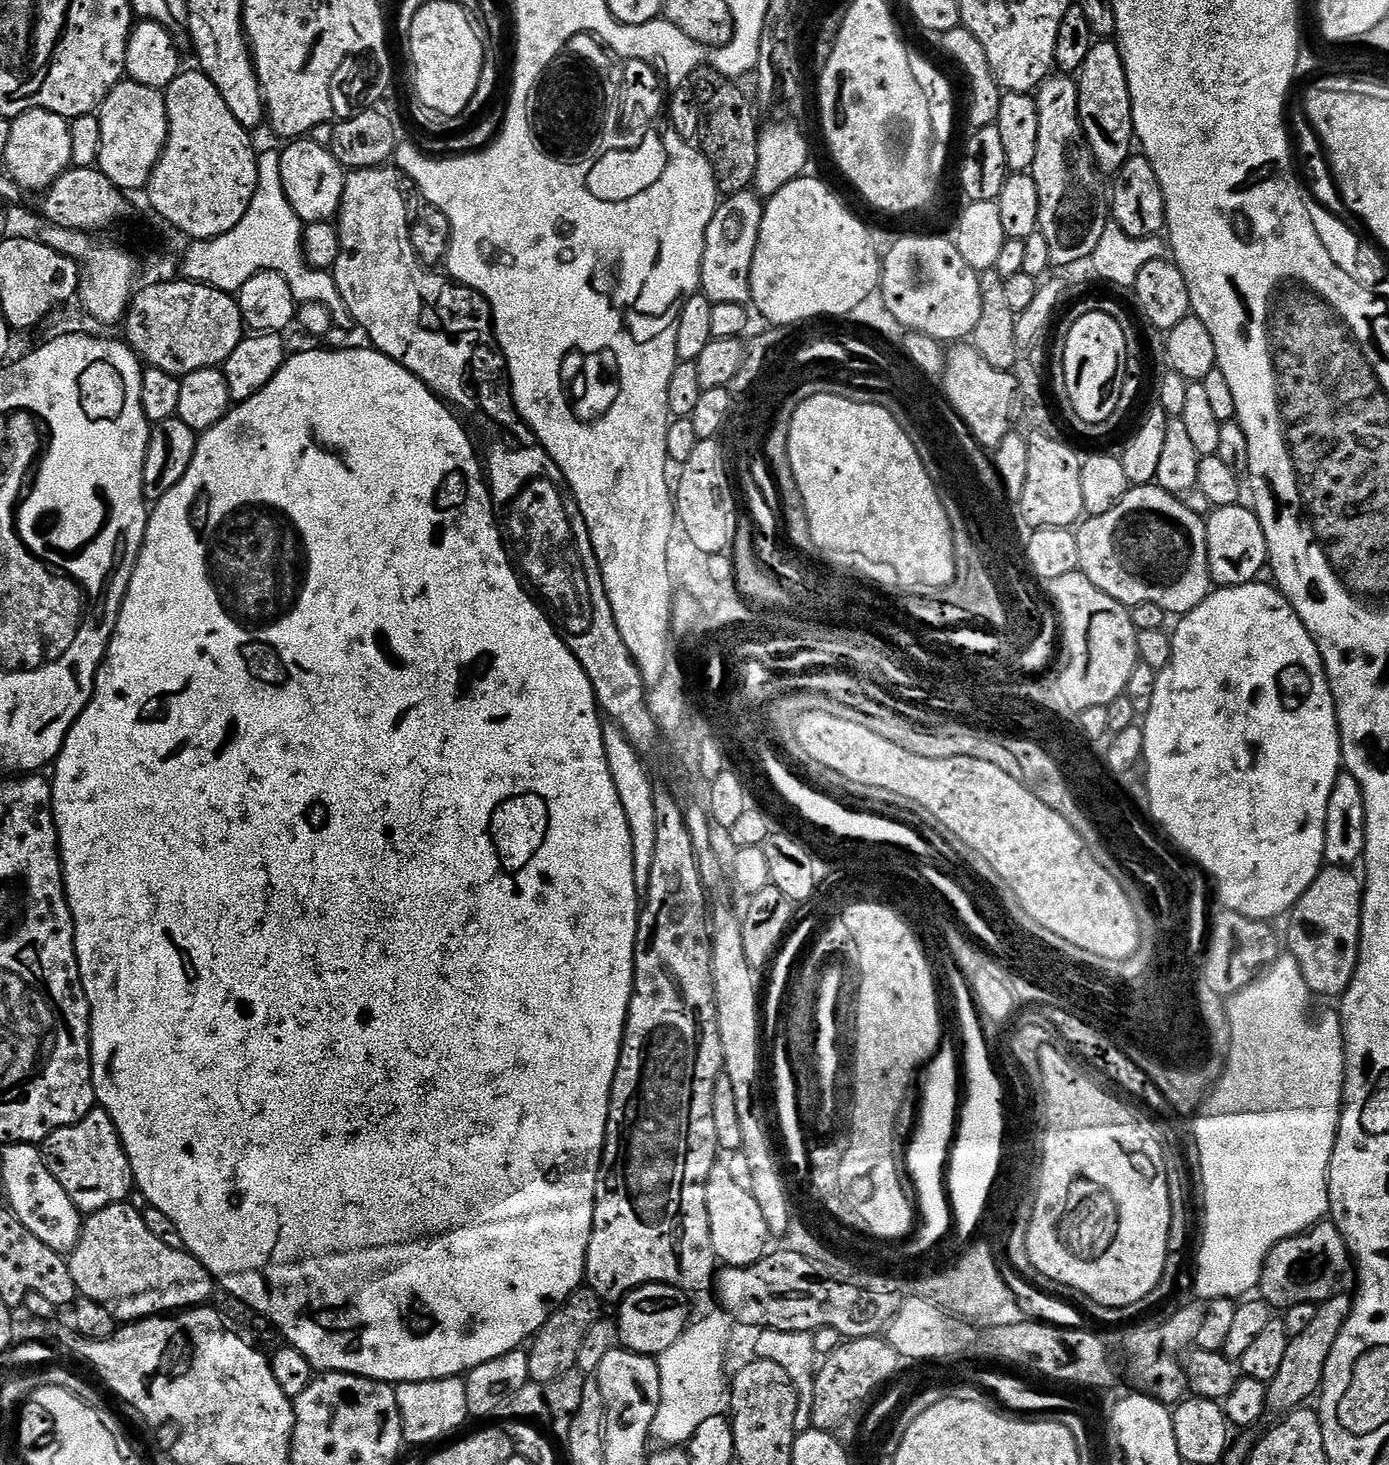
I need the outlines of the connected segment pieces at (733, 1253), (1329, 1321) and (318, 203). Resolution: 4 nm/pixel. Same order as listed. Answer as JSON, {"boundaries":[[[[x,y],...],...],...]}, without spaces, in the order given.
{"boundaries":[[[[718,1162],[710,1170],[710,1178],[706,1182],[706,1210],[710,1214],[712,1249],[721,1265],[729,1268],[749,1268],[768,1255],[770,1233],[766,1226],[766,1217],[762,1215],[762,1210],[758,1206],[758,1198],[754,1198],[752,1191],[741,1188],[740,1184],[736,1183],[733,1175],[730,1174],[727,1163]]],[[[1351,1295],[1335,1296],[1319,1305],[1317,1317],[1302,1334],[1291,1337],[1286,1346],[1286,1358],[1282,1361],[1282,1370],[1266,1388],[1266,1408],[1269,1413],[1287,1414],[1307,1405],[1308,1400],[1321,1391],[1326,1370],[1326,1358],[1330,1358],[1330,1350],[1334,1350],[1334,1342],[1338,1342],[1338,1334],[1342,1334],[1345,1320],[1350,1318],[1352,1305]]],[[[316,138],[293,140],[281,151],[282,187],[290,206],[305,225],[331,221],[339,213],[346,183],[346,169],[334,158],[331,147],[323,148],[312,139]]]]}

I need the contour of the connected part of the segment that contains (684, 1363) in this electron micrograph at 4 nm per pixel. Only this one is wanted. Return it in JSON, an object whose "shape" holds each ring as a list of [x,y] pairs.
{"shape":[[[723,1311],[693,1321],[676,1340],[657,1357],[660,1372],[660,1404],[651,1435],[664,1446],[684,1446],[707,1418],[719,1415],[728,1390],[728,1374],[724,1372],[726,1354],[732,1338],[734,1322]]]}

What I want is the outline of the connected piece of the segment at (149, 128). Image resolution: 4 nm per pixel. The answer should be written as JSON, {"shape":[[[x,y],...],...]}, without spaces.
{"shape":[[[125,78],[114,86],[114,90],[110,90],[98,115],[102,126],[98,161],[100,172],[124,192],[147,189],[156,163],[164,153],[164,143],[168,141],[168,111],[164,92]]]}

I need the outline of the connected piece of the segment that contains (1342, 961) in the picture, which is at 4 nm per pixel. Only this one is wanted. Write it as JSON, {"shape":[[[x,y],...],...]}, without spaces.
{"shape":[[[1325,866],[1293,906],[1286,948],[1302,970],[1309,993],[1339,998],[1350,986],[1360,961],[1360,911],[1364,890],[1359,875],[1347,868]]]}

